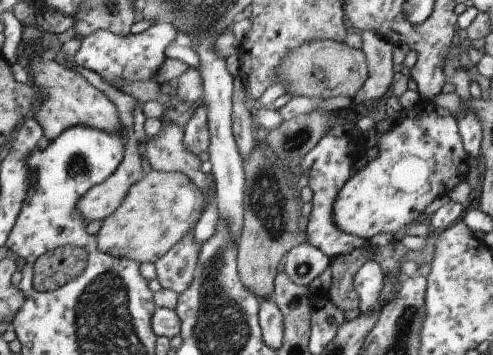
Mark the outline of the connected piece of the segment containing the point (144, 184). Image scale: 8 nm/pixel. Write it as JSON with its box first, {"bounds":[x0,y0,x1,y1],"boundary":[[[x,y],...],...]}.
{"bounds":[94,170,202,264],"boundary":[[[151,170],[128,189],[120,206],[102,219],[94,234],[96,248],[117,259],[154,264],[194,228],[201,214],[202,195],[183,174]]]}

